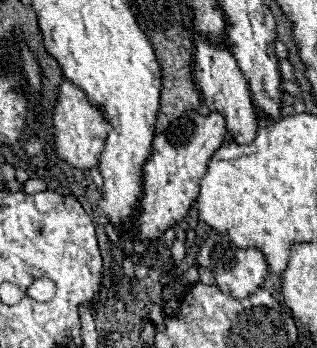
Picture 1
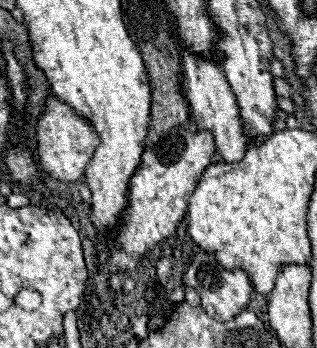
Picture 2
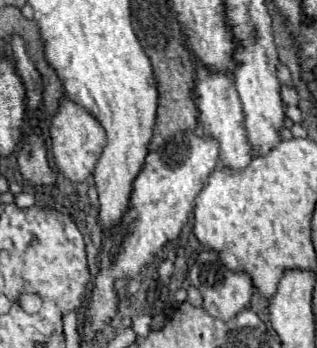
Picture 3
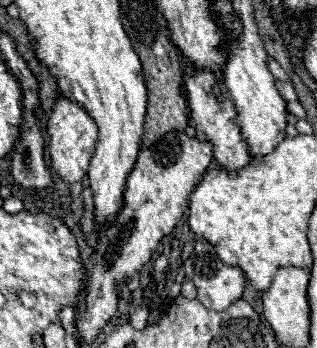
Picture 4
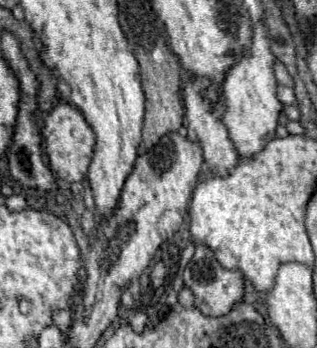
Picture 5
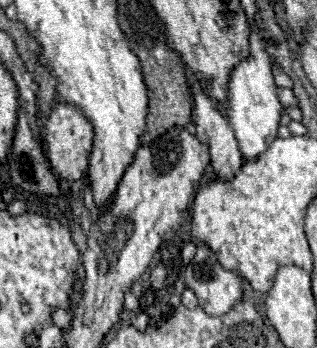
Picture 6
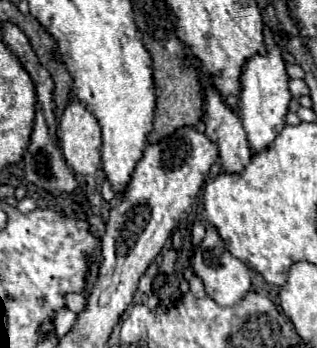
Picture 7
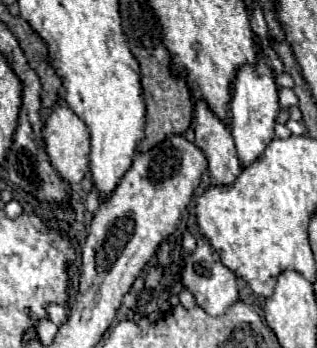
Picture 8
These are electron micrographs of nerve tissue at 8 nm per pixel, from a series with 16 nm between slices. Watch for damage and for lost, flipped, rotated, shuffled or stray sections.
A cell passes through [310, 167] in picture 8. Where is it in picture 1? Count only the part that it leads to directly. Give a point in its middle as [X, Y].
[265, 195]

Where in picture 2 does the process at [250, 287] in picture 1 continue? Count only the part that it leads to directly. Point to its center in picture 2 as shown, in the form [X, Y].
[225, 293]

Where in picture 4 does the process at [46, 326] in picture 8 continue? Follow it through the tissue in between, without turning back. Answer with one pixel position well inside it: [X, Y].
[55, 341]

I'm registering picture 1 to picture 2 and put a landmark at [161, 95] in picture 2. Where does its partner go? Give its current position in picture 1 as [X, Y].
[172, 83]

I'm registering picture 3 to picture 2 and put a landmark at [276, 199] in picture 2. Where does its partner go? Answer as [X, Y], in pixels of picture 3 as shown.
[280, 205]

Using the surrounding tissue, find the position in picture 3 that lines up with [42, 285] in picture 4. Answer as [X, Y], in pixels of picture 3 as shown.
[46, 289]

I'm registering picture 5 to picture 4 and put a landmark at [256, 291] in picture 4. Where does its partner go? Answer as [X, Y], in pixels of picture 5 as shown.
[259, 291]

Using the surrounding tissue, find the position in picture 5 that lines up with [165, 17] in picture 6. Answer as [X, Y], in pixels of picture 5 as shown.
[163, 18]

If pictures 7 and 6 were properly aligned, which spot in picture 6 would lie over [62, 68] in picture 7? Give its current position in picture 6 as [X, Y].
[48, 72]

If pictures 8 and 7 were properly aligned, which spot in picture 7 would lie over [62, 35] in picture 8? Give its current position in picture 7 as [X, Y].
[73, 32]

